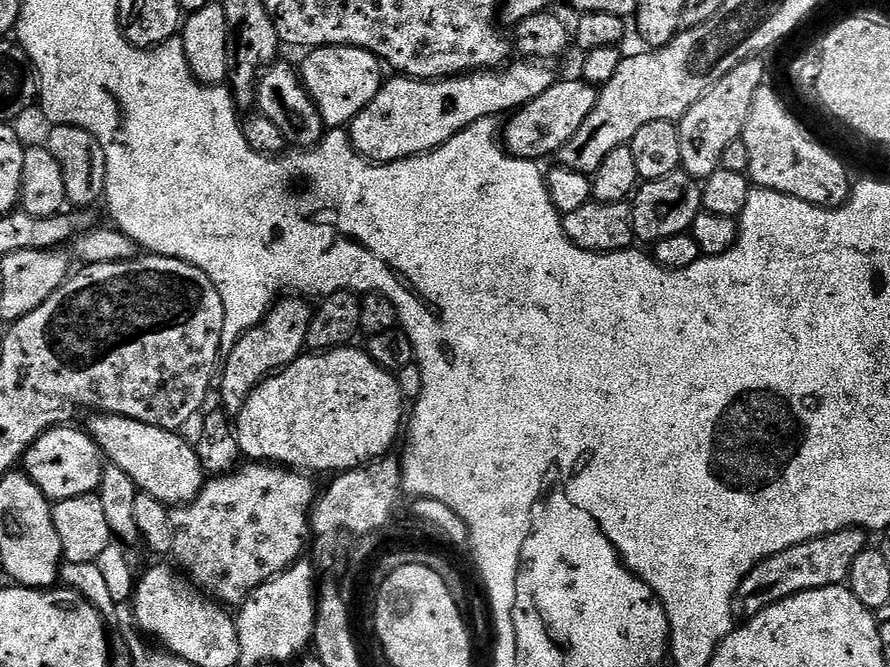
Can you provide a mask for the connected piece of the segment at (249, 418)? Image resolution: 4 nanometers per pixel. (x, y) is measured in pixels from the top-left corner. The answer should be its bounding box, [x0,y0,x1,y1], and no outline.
[234,347,406,474]

